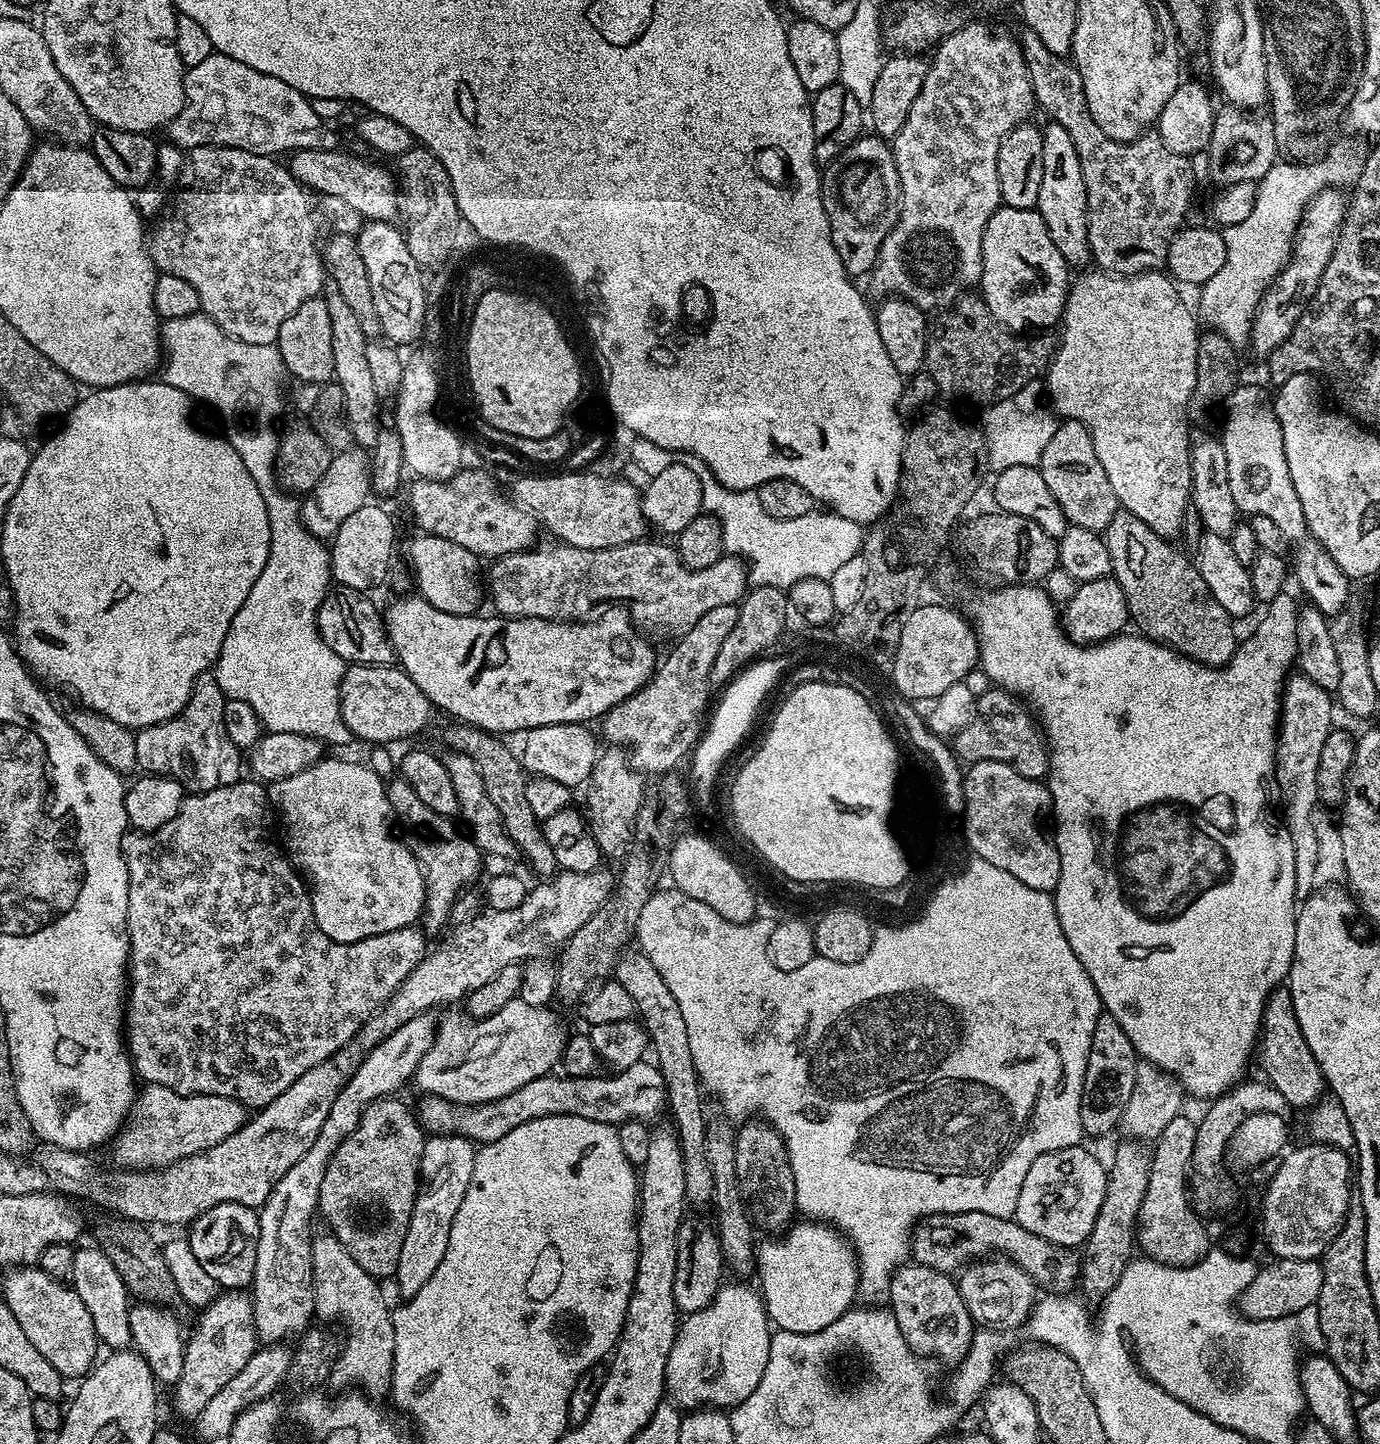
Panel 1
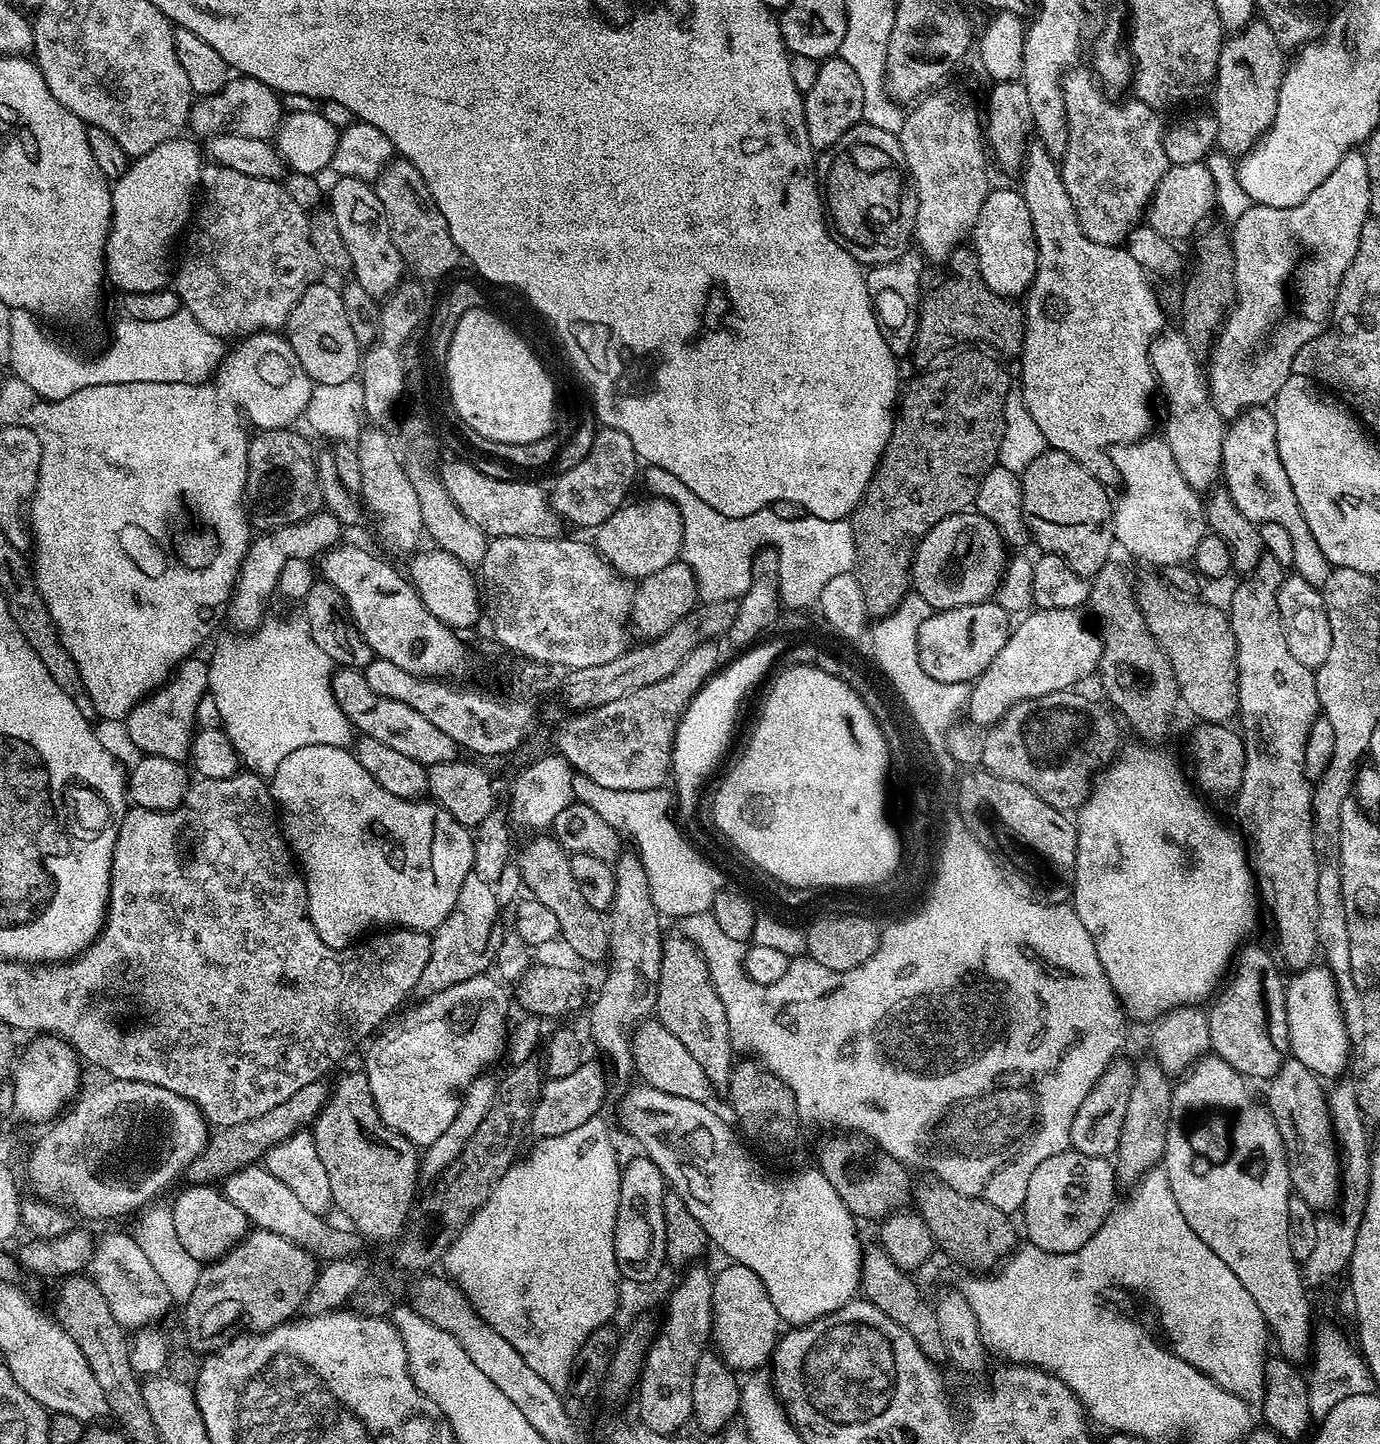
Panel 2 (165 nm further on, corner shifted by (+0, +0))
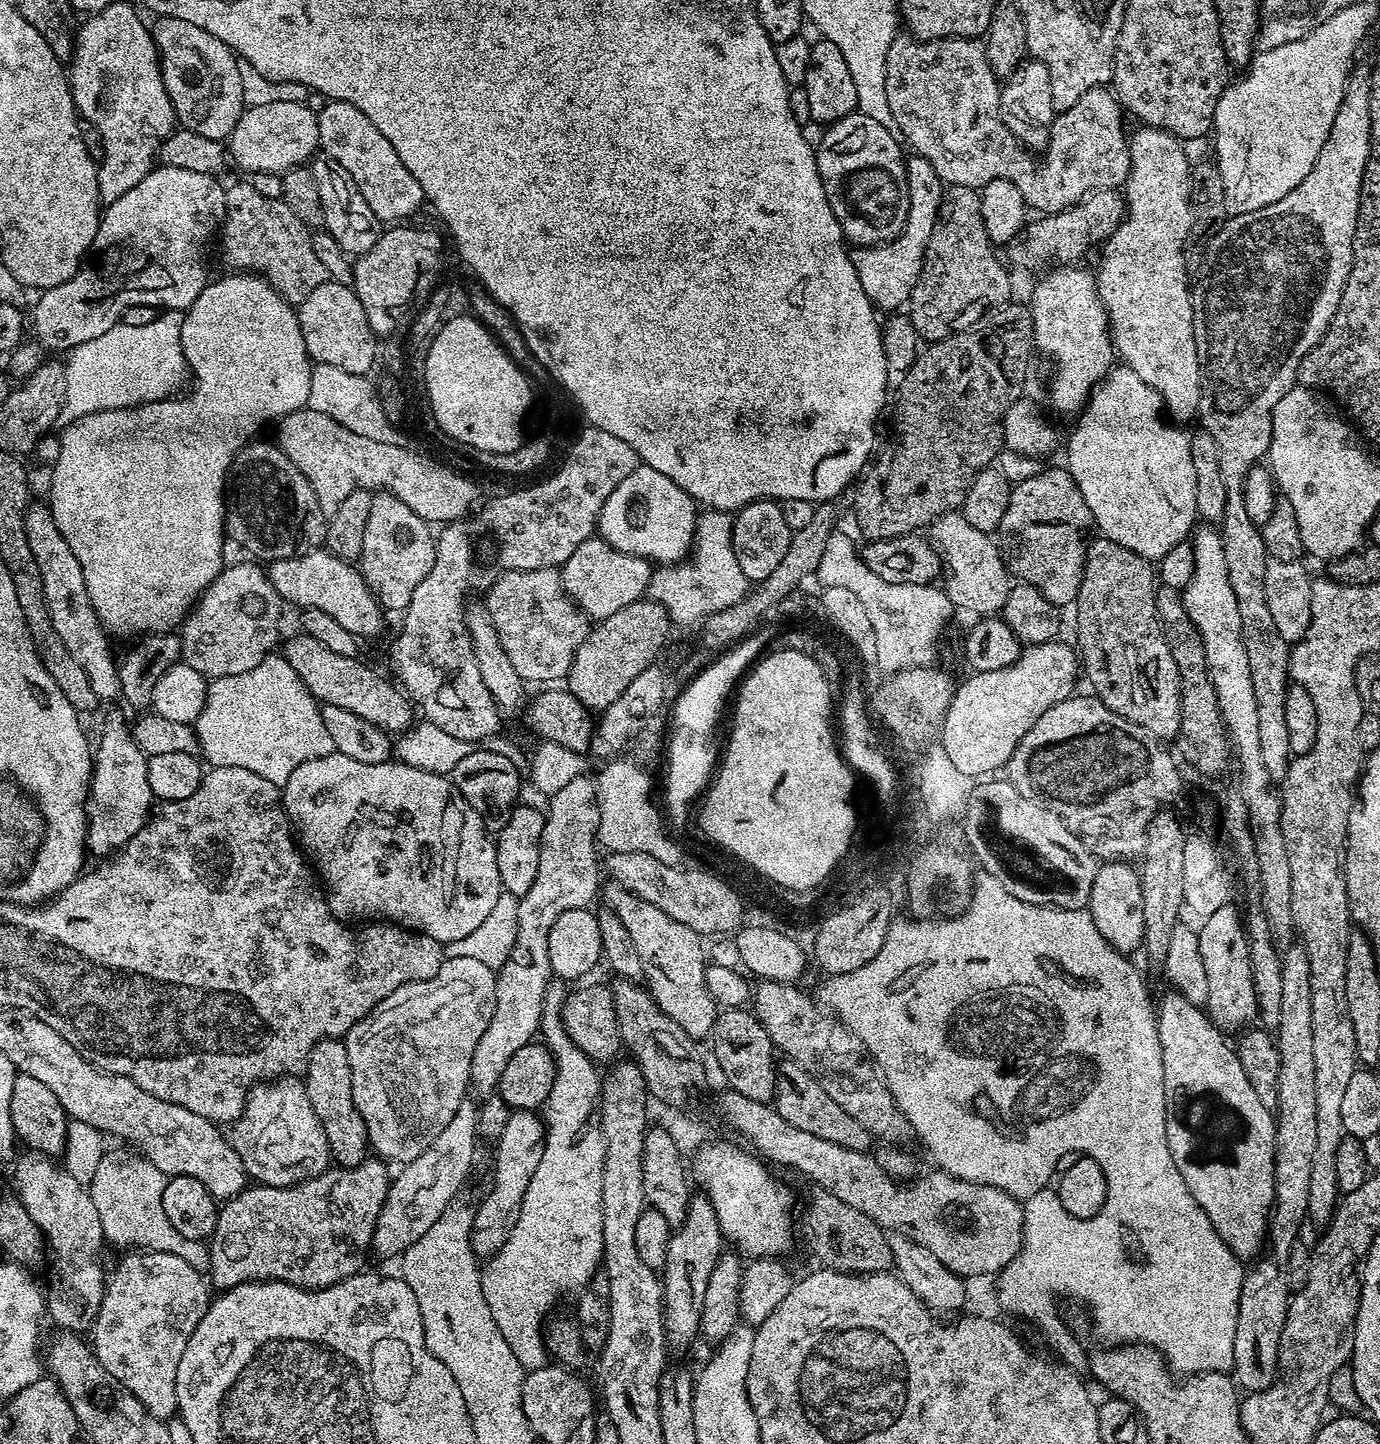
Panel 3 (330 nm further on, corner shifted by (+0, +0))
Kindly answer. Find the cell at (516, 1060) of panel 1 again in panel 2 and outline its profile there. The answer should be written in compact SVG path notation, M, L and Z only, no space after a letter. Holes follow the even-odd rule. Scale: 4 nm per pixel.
M487 975L466 978L466 982L458 982L427 997L421 1008L410 1009L401 1020L393 1019L367 1041L368 1053L364 1056L362 1070L378 1106L378 1114L388 1128L402 1134L417 1149L430 1147L434 1138L439 1138L450 1127L450 1122L454 1122L458 1114L464 1091L477 1076L491 1069L488 1067L505 1051L506 1033L510 1028L508 1004L504 1001L503 990L499 988L501 985L488 984L488 979Z

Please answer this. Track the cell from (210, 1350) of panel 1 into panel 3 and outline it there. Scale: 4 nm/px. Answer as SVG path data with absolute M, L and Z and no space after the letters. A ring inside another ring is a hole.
M365 1158L360 1164L355 1164L353 1168L343 1166L330 1166L322 1174L314 1178L304 1180L300 1184L292 1184L289 1188L275 1188L269 1184L260 1184L259 1186L247 1186L234 1197L223 1201L222 1207L216 1214L216 1225L210 1237L208 1244L208 1253L210 1254L210 1284L213 1289L227 1290L238 1286L239 1284L255 1284L262 1280L281 1280L287 1284L293 1284L299 1288L329 1288L346 1278L355 1276L357 1272L365 1267L364 1259L370 1256L374 1230L378 1222L378 1214L386 1202L388 1185L390 1183L390 1172L388 1176L389 1165L380 1158Z

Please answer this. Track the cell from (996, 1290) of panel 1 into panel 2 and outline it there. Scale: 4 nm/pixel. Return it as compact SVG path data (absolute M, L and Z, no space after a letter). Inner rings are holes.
M924 1174L914 1184L914 1204L921 1218L928 1223L932 1231L932 1239L956 1264L961 1264L966 1270L992 1270L1001 1263L1002 1258L1012 1255L1017 1247L1016 1228L1012 1225L1013 1217L1007 1212L998 1210L992 1201L984 1196L967 1196L958 1194L956 1188L952 1188L946 1182L942 1182L937 1176Z

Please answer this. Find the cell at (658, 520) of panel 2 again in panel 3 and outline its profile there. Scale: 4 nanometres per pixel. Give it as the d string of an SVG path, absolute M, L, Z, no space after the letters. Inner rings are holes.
M593 538L582 542L582 546L578 546L570 558L566 558L559 574L566 594L576 607L585 616L599 622L610 618L610 614L618 614L622 606L630 606L630 602L641 599L647 593L653 571L653 565L641 556L620 552L605 540Z

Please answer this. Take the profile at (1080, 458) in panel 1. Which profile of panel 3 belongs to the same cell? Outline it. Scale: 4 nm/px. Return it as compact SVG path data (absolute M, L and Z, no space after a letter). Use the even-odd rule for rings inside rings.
M1044 466L1033 477L1012 484L1010 506L1002 514L998 540L1008 571L1017 581L1034 586L1051 604L1072 606L1082 586L1091 532L1090 506L1086 506L1078 482L1067 467Z

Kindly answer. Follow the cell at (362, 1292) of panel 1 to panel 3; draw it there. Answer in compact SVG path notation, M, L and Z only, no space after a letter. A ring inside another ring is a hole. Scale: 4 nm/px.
M283 1075L263 1084L255 1084L248 1092L246 1106L236 1123L231 1125L230 1132L231 1144L247 1175L260 1184L289 1188L292 1184L300 1184L322 1174L330 1167L326 1130L322 1130L322 1122L318 1114L314 1114L314 1106L310 1106L310 1094L306 1094L304 1080L296 1076Z

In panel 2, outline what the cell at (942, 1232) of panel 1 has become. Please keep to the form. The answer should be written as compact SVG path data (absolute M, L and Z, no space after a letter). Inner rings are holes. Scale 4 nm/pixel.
M836 1135L840 1136L832 1136L829 1140L821 1142L818 1167L820 1173L830 1182L830 1186L834 1186L834 1190L838 1190L838 1198L842 1198L842 1202L846 1202L852 1215L861 1221L879 1222L897 1210L907 1209L914 1196L914 1180L913 1177L908 1177L910 1175L909 1169L898 1163L888 1152L879 1151L877 1145L869 1142L863 1135Z

